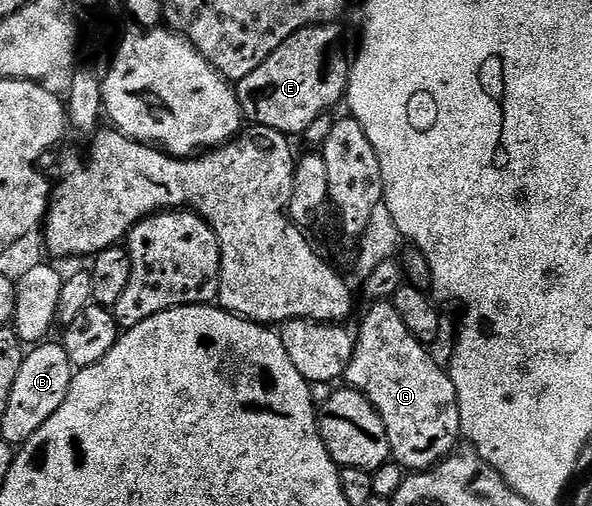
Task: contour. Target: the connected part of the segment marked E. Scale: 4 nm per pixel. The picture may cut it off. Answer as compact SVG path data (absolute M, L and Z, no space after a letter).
M341 23L313 24L302 28L292 38L288 38L279 48L272 50L252 74L248 74L242 80L237 81L236 91L238 101L242 107L243 117L262 128L271 128L274 134L285 134L294 138L297 132L306 132L329 108L343 103L346 86L350 83L351 57L346 57L346 32Z

